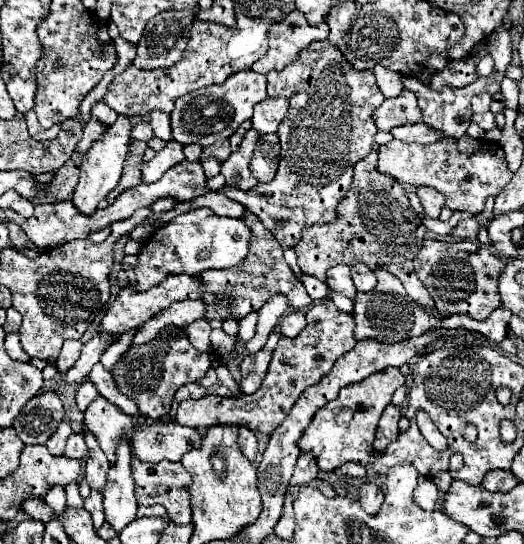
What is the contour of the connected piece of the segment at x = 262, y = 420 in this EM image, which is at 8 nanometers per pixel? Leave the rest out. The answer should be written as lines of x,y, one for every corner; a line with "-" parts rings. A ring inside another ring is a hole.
324,300
314,304
306,312
306,328
296,338
280,336
278,348
274,350
268,374
260,386
260,392
252,396
240,398
222,398
216,394
208,394
200,400
184,400
178,404
176,422
190,428
208,428
216,424
238,424
248,426
252,432
272,434
288,416
290,408
298,400
298,396
312,384
320,382
326,376
334,362
350,352
356,346
354,338
354,318
352,314
340,312
332,300

